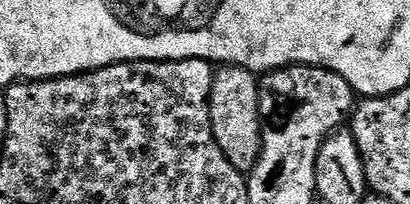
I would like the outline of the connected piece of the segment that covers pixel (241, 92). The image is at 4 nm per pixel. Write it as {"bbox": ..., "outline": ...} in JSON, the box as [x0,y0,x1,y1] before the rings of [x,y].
{"bbox":[210,66,263,174],"outline":[[[222,66],[215,71],[210,91],[210,121],[216,146],[224,150],[224,158],[243,174],[253,172],[262,153],[263,118],[260,110],[260,80],[247,68]]]}

